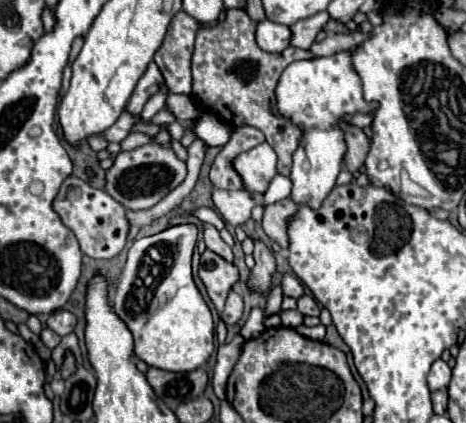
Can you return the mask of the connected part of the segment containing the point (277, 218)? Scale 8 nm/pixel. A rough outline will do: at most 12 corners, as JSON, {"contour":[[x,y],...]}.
{"contour":[[291,198],[265,208],[263,230],[283,250],[299,206]]}

